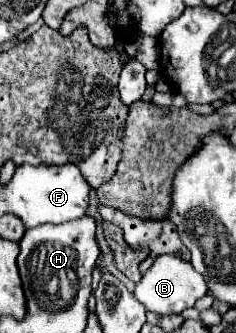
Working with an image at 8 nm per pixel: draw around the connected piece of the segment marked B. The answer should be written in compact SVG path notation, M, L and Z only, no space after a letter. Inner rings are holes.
M161 255L155 259L153 267L143 275L143 279L135 287L135 299L145 305L147 311L157 315L173 315L181 313L195 305L197 299L201 299L207 293L207 283L201 273L197 273L187 261L183 261L177 255Z

